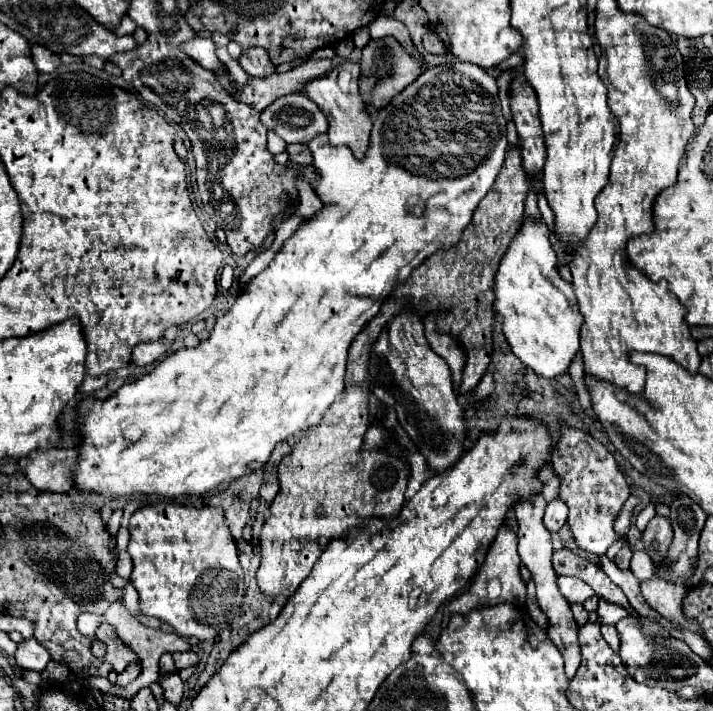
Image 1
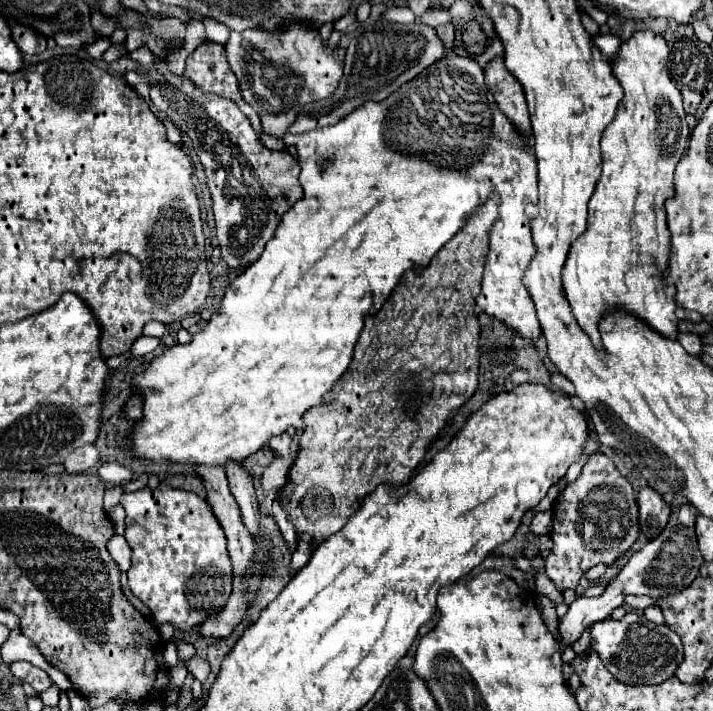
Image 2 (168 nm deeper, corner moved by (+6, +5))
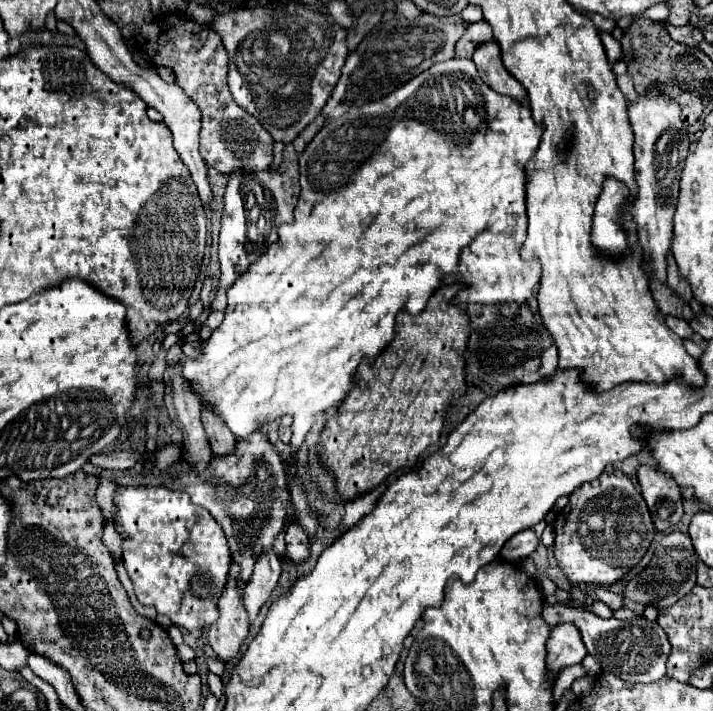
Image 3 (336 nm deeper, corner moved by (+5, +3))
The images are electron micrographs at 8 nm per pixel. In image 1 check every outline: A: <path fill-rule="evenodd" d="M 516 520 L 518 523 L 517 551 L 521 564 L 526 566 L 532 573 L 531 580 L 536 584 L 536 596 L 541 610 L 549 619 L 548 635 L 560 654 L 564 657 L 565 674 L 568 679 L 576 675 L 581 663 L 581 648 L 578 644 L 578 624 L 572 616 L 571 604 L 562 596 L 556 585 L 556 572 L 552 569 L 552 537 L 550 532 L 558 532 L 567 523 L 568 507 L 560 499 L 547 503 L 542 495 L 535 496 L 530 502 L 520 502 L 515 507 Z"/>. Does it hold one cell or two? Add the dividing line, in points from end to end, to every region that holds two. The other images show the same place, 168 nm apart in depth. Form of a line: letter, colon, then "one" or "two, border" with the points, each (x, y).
A: two, border (547, 503), (542, 522), (549, 532)

